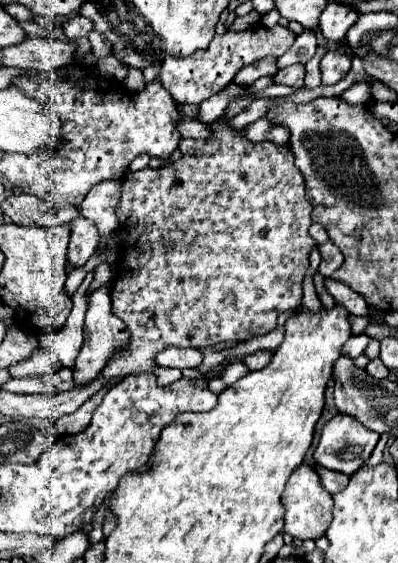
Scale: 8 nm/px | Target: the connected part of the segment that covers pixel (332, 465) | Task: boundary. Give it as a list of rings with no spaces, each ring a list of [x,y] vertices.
[[[338,413],[322,429],[322,437],[320,437],[320,443],[318,443],[316,451],[314,451],[314,459],[316,459],[318,465],[322,465],[326,469],[334,469],[334,471],[352,475],[352,473],[356,473],[368,461],[368,457],[372,455],[378,439],[380,439],[380,435],[376,431],[366,429],[354,417],[348,417],[348,415],[340,415]]]

